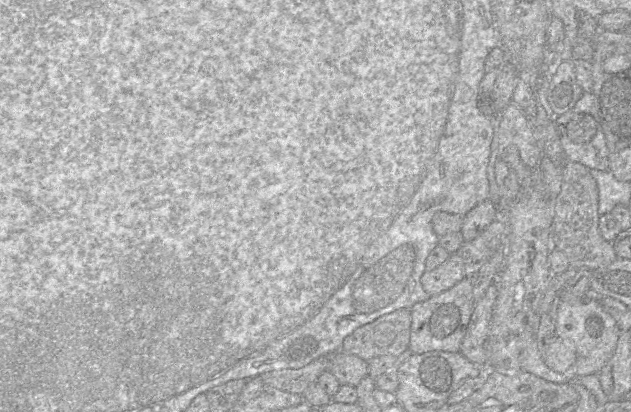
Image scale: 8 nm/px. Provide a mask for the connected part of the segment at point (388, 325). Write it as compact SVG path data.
M402 308L357 328L345 337L341 350L365 361L383 355L398 357L409 349L411 309Z

